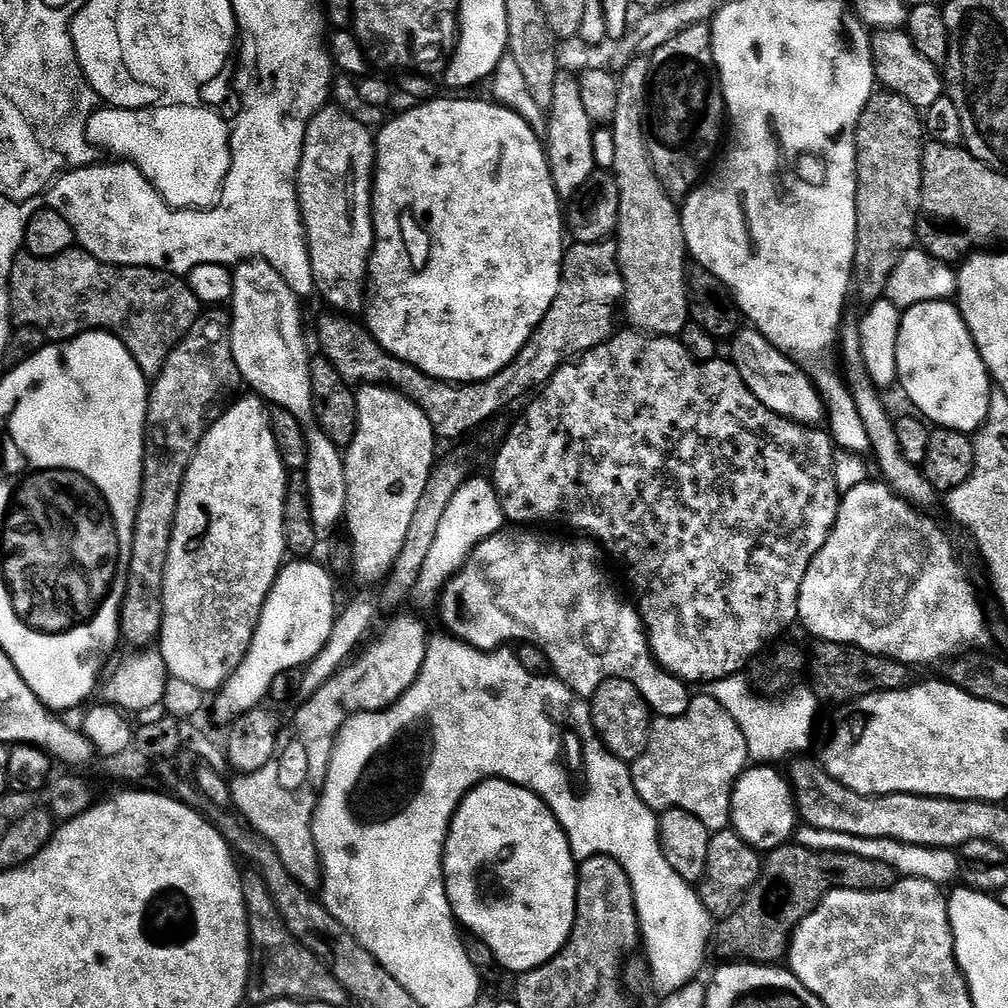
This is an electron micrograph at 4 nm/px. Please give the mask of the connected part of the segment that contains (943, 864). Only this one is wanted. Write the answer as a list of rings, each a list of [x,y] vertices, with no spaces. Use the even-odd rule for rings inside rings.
[[[801,827],[794,837],[795,843],[801,848],[808,848],[811,852],[841,852],[847,856],[857,856],[863,860],[882,860],[890,864],[897,874],[913,880],[929,880],[941,886],[953,883],[952,879],[960,872],[960,860],[951,848],[923,848],[897,840],[886,838],[858,838],[854,834],[838,834],[810,828]]]

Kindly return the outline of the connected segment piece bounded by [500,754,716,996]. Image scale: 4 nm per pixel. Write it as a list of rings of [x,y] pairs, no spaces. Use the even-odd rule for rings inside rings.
[[[516,754],[508,756],[508,760],[500,760],[504,768],[512,768],[512,776],[508,778],[522,782],[523,788],[538,793],[550,806],[567,834],[572,855],[577,861],[608,856],[626,870],[635,894],[642,946],[646,948],[652,982],[661,996],[669,996],[700,976],[710,940],[713,941],[716,934],[716,921],[708,904],[699,898],[697,889],[670,866],[663,854],[659,817],[642,802],[633,786],[629,765],[621,759],[613,759],[611,763],[612,768],[601,777],[593,777],[592,792],[580,797],[570,794],[564,780],[554,778],[556,774],[562,776],[560,770],[516,770]]]

